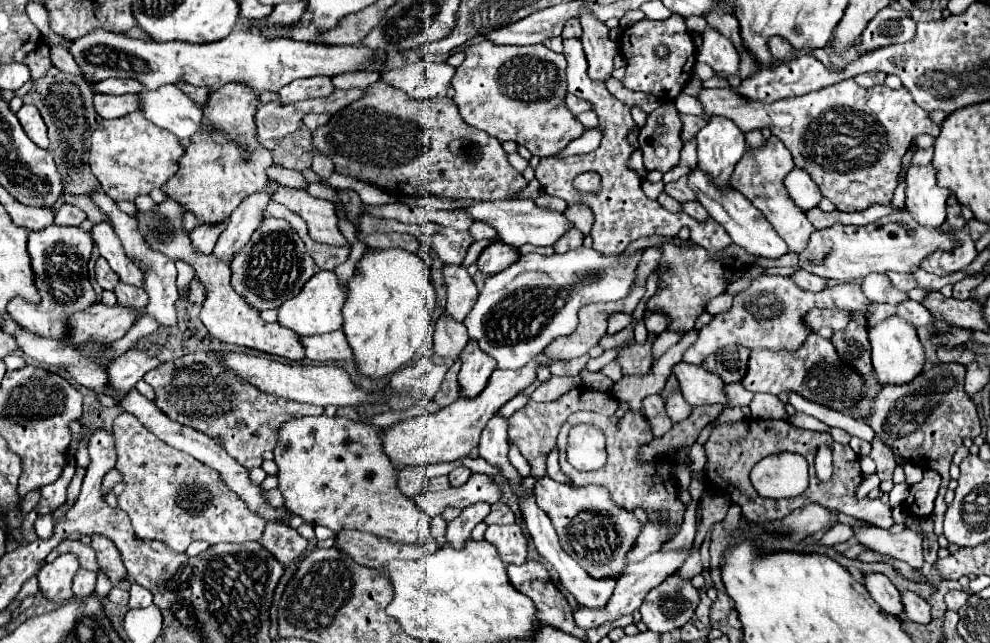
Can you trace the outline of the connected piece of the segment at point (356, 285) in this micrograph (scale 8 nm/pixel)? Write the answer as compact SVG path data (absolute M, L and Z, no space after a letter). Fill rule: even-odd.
M401 248L369 252L359 260L357 272L349 280L347 288L349 288L349 294L341 308L343 332L353 350L353 358L355 358L355 366L357 366L359 374L379 380L379 378L389 376L391 372L399 370L401 366L409 364L411 358L415 356L415 352L423 346L425 338L433 334L429 310L435 308L435 290L429 284L429 266L425 264L425 260L421 260L417 254L411 254Z

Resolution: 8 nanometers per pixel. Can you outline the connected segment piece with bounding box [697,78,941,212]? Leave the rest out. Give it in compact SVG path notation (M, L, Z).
M853 78L843 80L835 86L809 92L805 96L777 100L773 104L741 98L733 88L713 88L713 90L703 88L697 100L703 104L705 116L731 118L731 122L735 122L743 132L769 128L787 146L795 166L811 174L811 180L819 186L823 198L831 200L843 212L855 212L855 210L861 212L873 204L891 204L893 192L897 188L901 158L909 150L913 138L923 132L937 136L941 130L937 124L931 122L925 110L915 106L911 94L907 94L907 88L897 88L897 90L891 90L887 86L861 88Z

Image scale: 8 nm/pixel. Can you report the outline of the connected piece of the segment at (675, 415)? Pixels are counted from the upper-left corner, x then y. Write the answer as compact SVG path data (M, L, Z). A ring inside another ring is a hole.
M673 390L673 392L669 394L669 398L665 400L665 408L667 408L667 414L669 414L669 418L671 418L673 424L683 422L683 420L691 414L691 410L693 410L693 408L683 400L681 390Z

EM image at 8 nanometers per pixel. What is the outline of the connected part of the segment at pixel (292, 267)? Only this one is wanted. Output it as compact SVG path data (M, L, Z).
M265 218L261 226L253 232L251 240L243 246L243 250L235 252L231 260L231 286L247 304L255 310L279 308L285 300L293 298L301 292L305 282L315 274L315 262L309 258L303 240L295 234L293 226L287 220Z

